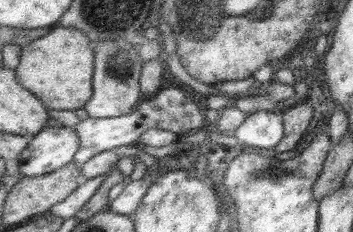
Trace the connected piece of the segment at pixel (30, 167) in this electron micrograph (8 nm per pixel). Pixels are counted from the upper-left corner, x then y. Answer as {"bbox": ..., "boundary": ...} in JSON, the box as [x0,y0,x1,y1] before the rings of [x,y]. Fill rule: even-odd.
{"bbox":[19,126,79,177],"boundary":[[[45,126],[30,137],[19,156],[20,177],[51,173],[72,161],[79,147],[73,128]]]}

